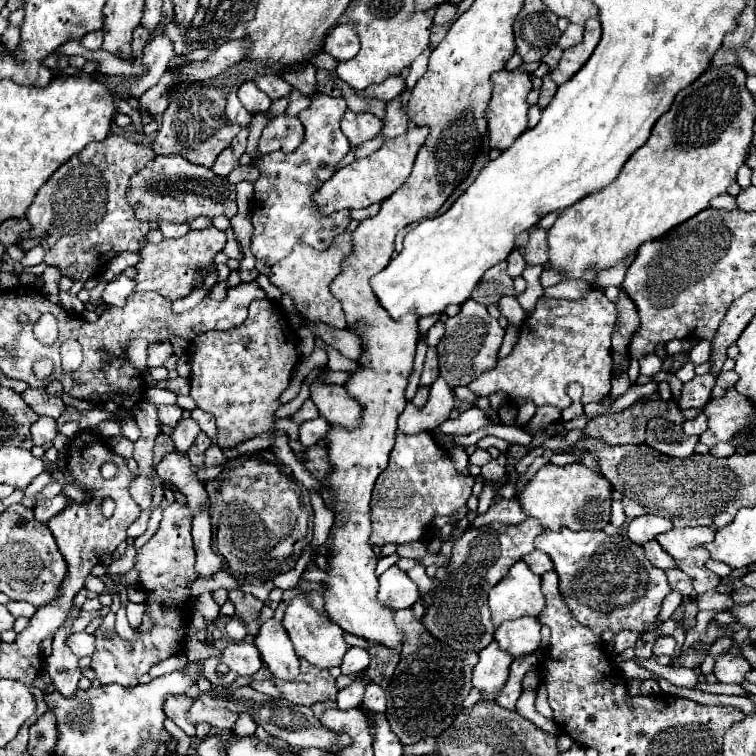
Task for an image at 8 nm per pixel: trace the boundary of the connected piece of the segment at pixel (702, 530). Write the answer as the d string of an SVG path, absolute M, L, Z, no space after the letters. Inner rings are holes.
M708 527L670 529L656 537L662 549L674 559L676 567L692 577L692 585L696 593L706 593L720 585L720 579L710 579L710 575L704 571L706 569L704 563L710 557L704 545L710 543L712 537L714 533Z

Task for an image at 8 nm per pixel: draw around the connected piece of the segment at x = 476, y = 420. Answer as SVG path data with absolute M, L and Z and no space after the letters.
M470 407L464 413L460 413L458 419L444 421L440 431L450 433L450 435L470 435L488 423L490 423L490 419L484 411L480 411L478 407Z

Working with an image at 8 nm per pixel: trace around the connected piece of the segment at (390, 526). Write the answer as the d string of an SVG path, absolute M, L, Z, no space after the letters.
M428 431L406 435L396 433L396 445L390 453L390 463L378 477L372 491L372 537L370 545L386 543L410 543L420 541L426 533L430 521L438 515L452 515L458 507L466 505L472 495L474 477L460 475L446 455L440 449Z

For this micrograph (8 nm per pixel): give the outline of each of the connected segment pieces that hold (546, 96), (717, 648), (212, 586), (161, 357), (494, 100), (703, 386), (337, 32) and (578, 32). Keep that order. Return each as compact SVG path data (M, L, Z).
M544 75L542 79L544 79L544 83L542 83L542 89L540 89L540 99L538 99L538 107L540 109L544 109L550 103L550 99L554 97L554 93L558 89L558 85L548 75Z
M721 637L712 645L709 650L709 654L716 657L716 655L720 655L720 653L728 651L732 645L734 645L734 639L732 639L732 637Z
M221 569L210 577L198 579L189 585L192 596L199 596L203 592L214 592L218 589L238 589L242 586L239 581Z
M156 341L148 345L148 367L162 367L164 361L172 355L170 341Z
M496 71L490 81L494 83L492 97L488 101L486 109L486 119L488 119L488 137L490 137L490 147L494 149L508 149L516 137L520 137L526 131L526 115L528 115L528 105L526 105L526 95L532 91L530 75L526 71Z
M710 373L694 377L692 381L684 383L682 387L682 397L678 399L678 407L680 409L688 409L688 407L704 407L710 401L710 393L714 387L716 377L712 377Z
M348 21L344 25L336 25L330 29L326 41L324 41L324 51L336 57L338 61L348 61L360 51L360 39L356 33L356 23Z
M568 25L568 29L562 33L562 37L558 41L558 47L568 49L568 47L578 45L582 41L582 33L584 33L584 29L580 25Z

